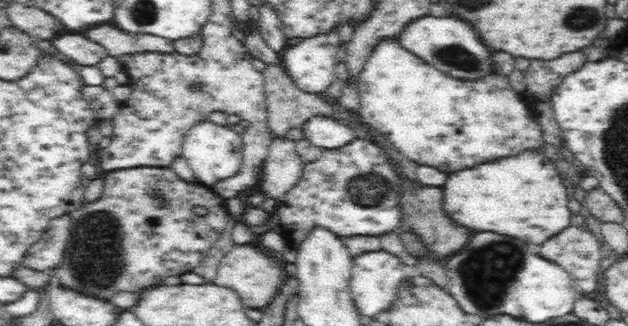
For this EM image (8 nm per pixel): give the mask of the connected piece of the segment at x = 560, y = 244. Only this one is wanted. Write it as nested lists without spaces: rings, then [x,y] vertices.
[[[569,226],[566,227],[566,231],[560,231],[558,235],[548,239],[546,243],[542,243],[536,249],[536,255],[542,255],[544,259],[550,259],[550,261],[558,263],[560,267],[563,267],[569,273],[578,293],[584,296],[592,296],[598,286],[598,274],[601,271],[600,263],[597,262],[601,257],[600,245],[600,241],[587,229]]]

